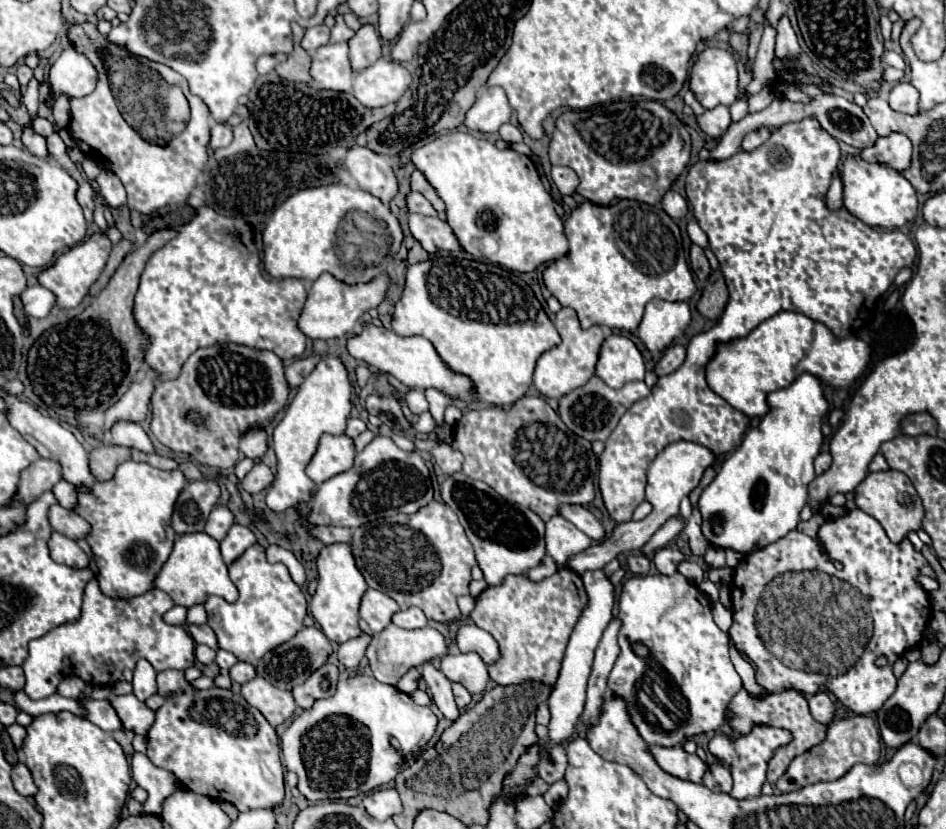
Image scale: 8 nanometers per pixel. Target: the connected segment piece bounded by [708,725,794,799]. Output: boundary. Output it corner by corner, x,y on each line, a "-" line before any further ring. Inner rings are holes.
754,725
750,733
746,735
724,735
716,733
710,739
710,753
724,765
730,767
732,777
734,777
734,789
732,795
736,799
748,799
748,797
760,797
762,795
762,785
766,783
766,769
770,759
774,757
776,749
788,745
792,741
792,733
782,727
770,727
770,725

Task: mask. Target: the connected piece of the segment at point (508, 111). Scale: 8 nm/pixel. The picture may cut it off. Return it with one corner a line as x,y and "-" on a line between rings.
484,87
466,115
466,127
472,131
496,133
512,117
512,107
508,103
506,91
502,87

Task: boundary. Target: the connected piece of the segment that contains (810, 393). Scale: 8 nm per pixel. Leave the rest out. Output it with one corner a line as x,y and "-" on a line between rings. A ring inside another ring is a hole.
800,373
792,385
768,395
768,413
762,421
746,431
740,447
726,457
714,481
704,489
698,505
702,513
704,537
714,547
736,549
740,553
752,553
788,531
796,529
800,509
808,503
808,483
816,477
814,459
822,447
822,417
828,413
828,401
822,381
812,373

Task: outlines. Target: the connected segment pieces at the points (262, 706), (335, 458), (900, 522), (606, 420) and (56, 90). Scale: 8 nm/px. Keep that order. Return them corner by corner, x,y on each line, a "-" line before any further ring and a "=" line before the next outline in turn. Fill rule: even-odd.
254,677
246,683
242,683
240,695
252,707
256,707
272,727
282,725
296,711
296,703
294,703
290,691
280,691
280,689
272,687
266,679
260,679
260,677
=
322,435
318,449
312,457
312,461
306,467
306,475
316,483
324,483
326,479
348,471
352,467
352,459
356,455
356,449
352,445
352,439
346,435
=
876,471
876,473
868,473
866,479
856,487
854,491
856,495
856,505
872,515
888,533
888,537
894,543
900,543
900,539
904,539
908,535
908,531
916,531
922,525
922,517
924,517
924,509
920,503
920,497
914,489
914,485
910,483
910,479
902,473
902,471
=
592,375
592,379
566,393
564,397
560,397
558,401
558,413
560,413
560,419
564,421
564,425
574,431
576,435
588,439
588,441
606,441
610,437
610,433
614,431
614,427
618,425
620,417
642,397
648,397
650,395
650,389
646,387
644,381
632,381
632,383
626,383
624,387
620,389
612,389
608,387
600,377
=
72,49
62,51
62,55
56,59
48,73
50,97
46,105
52,107
62,95
68,99
90,95
96,89
96,79
96,69
90,65
88,59
84,59
84,55

